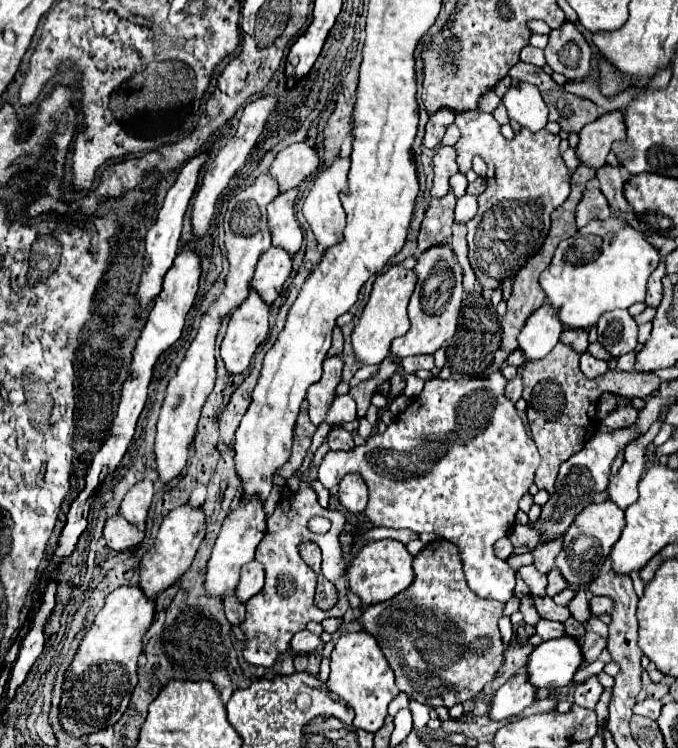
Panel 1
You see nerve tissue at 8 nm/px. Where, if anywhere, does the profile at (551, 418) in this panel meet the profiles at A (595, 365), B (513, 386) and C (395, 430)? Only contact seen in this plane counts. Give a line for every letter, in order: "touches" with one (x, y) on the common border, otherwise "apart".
A: touches (583, 372)
B: touches (522, 384)
C: touches (539, 456)

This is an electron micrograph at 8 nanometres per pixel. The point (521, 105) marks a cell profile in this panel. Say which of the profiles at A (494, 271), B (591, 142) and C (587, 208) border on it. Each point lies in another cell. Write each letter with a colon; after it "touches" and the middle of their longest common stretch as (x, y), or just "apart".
A: touches (532, 130)
B: apart
C: apart

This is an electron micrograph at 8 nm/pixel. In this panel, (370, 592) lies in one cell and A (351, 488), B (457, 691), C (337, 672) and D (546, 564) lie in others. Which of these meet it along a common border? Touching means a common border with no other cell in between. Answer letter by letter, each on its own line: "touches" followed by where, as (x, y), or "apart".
A: apart
B: touches (398, 592)
C: apart
D: apart

